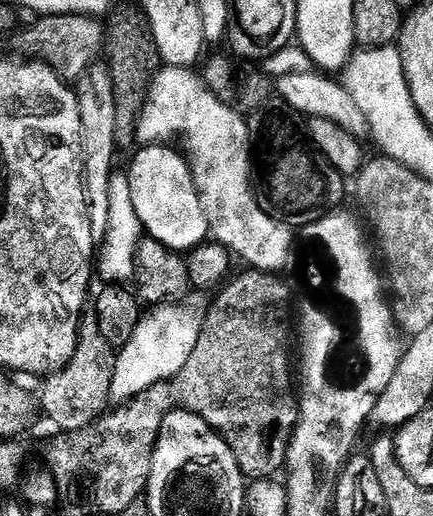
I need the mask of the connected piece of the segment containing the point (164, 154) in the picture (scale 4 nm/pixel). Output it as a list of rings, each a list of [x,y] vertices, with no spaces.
[[[159,144],[142,147],[133,165],[127,168],[129,202],[132,215],[141,219],[142,226],[149,231],[146,233],[152,239],[175,252],[185,254],[202,245],[211,229],[201,194],[197,190],[197,182],[193,178],[193,169],[189,167],[188,159],[174,148]]]

